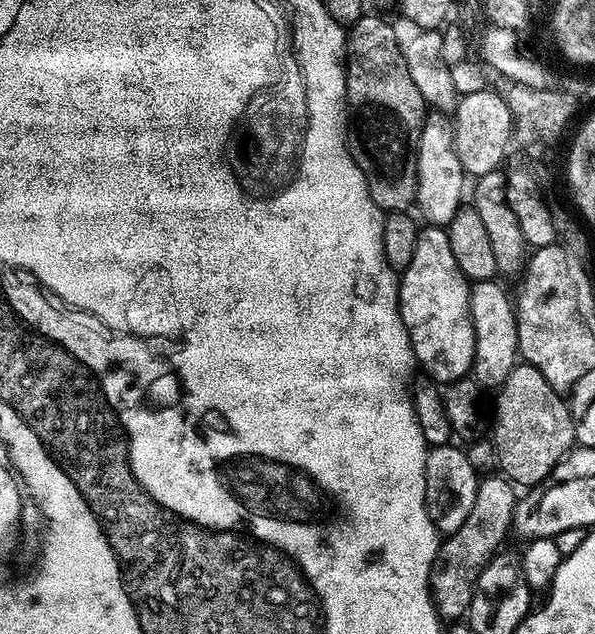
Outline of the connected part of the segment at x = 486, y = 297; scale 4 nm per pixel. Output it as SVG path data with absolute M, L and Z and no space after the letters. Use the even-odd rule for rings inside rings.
M481 279L470 284L471 320L475 326L475 363L470 374L480 388L498 389L507 380L520 358L517 327L515 325L515 304L512 296L507 296L505 288L495 279Z

